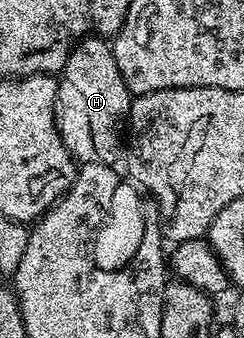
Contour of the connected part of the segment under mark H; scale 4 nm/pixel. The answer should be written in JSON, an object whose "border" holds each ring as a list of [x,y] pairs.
{"border":[[[89,35],[74,45],[58,77],[53,120],[61,141],[78,163],[116,165],[123,154],[119,128],[128,117],[132,92],[122,80],[110,43]]]}

